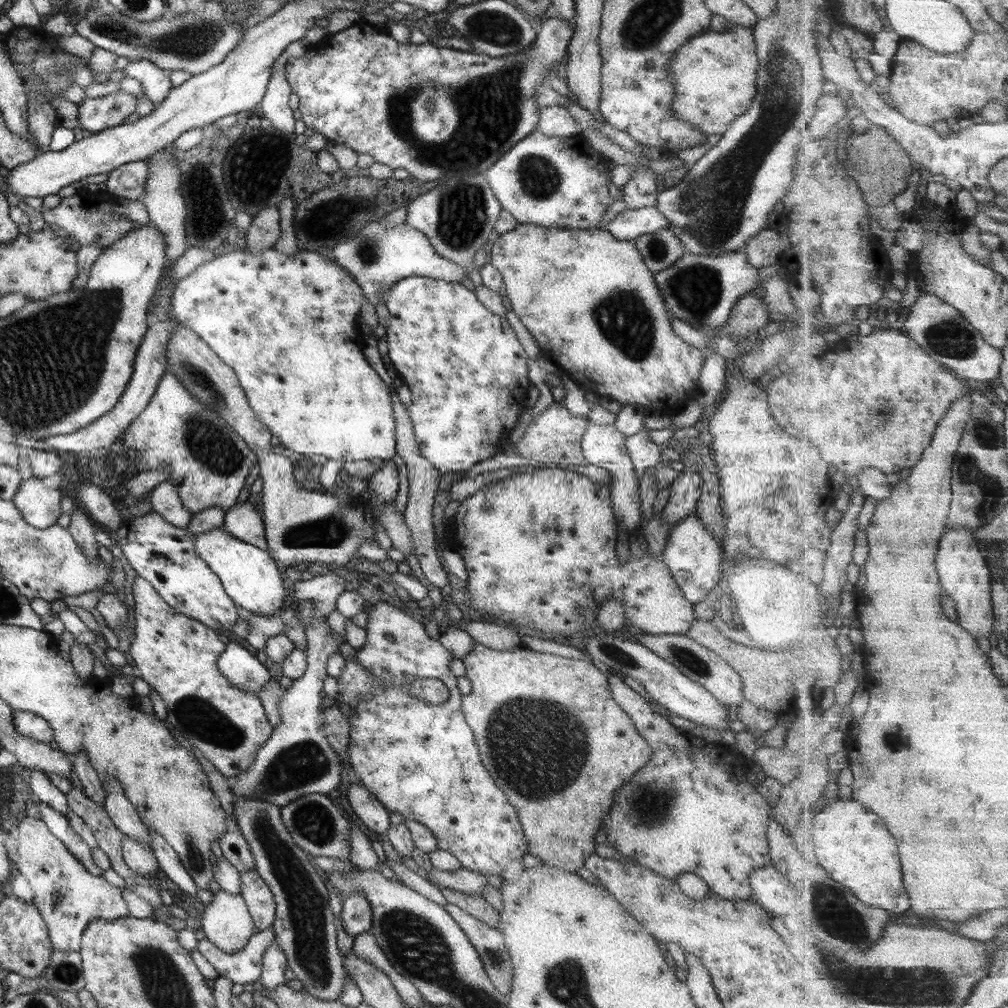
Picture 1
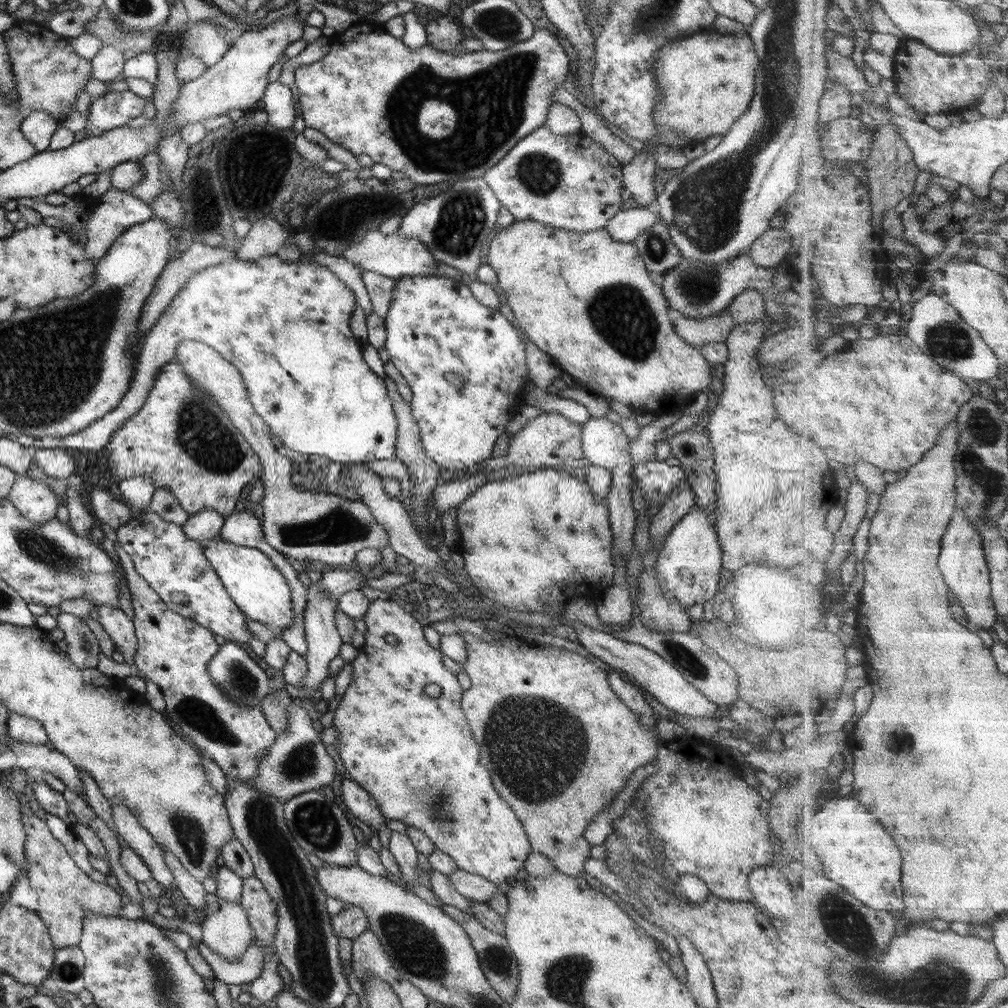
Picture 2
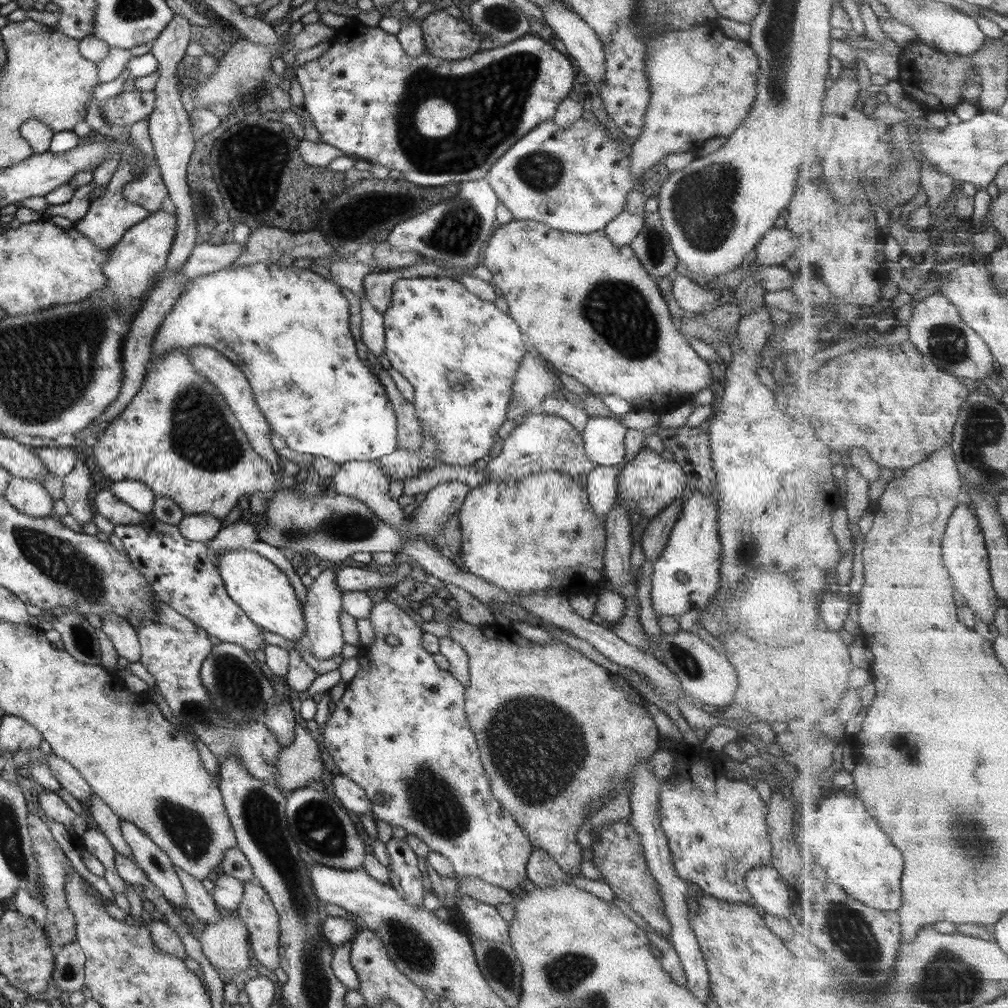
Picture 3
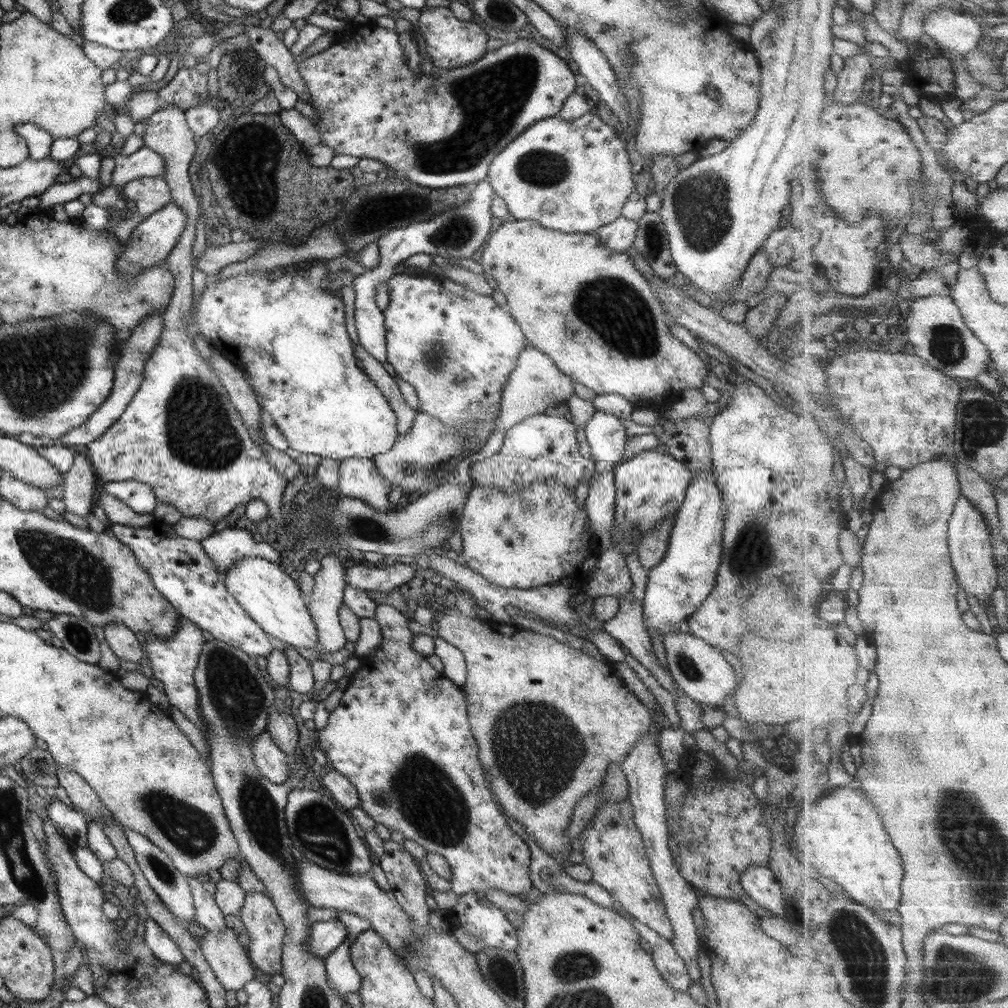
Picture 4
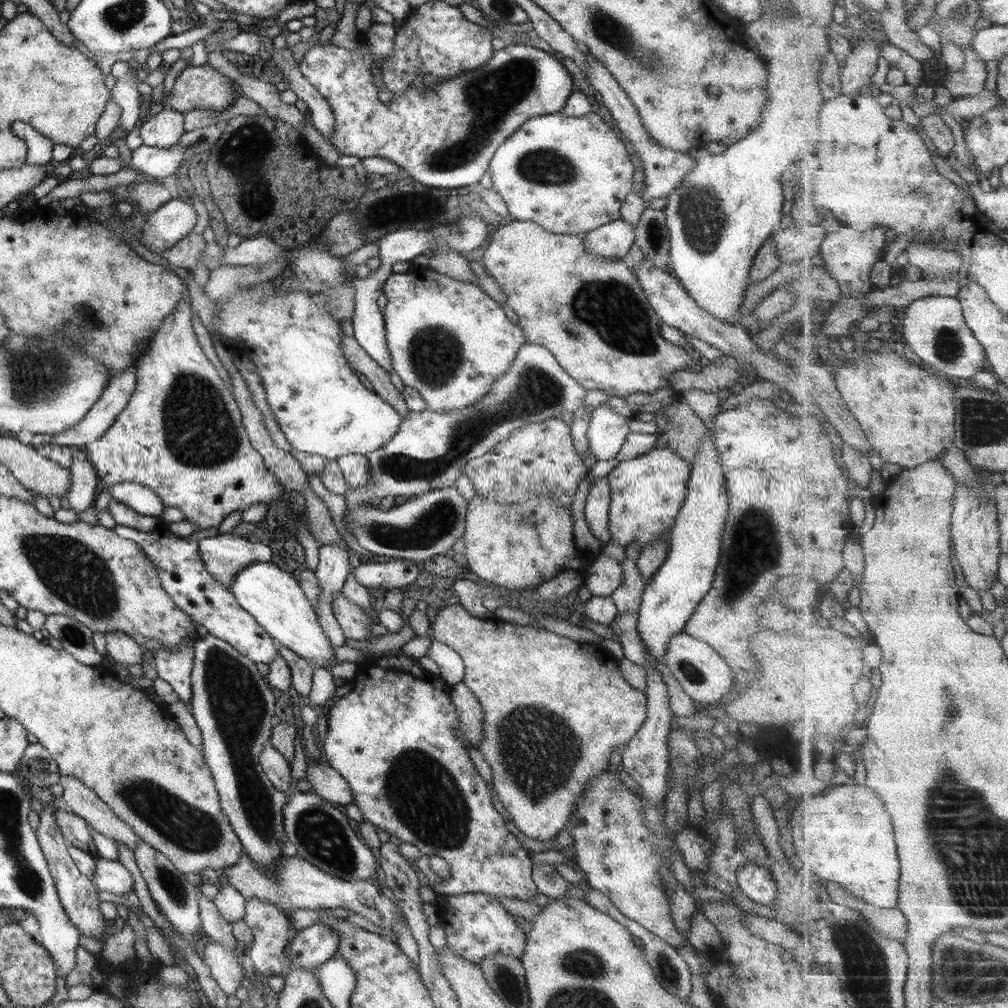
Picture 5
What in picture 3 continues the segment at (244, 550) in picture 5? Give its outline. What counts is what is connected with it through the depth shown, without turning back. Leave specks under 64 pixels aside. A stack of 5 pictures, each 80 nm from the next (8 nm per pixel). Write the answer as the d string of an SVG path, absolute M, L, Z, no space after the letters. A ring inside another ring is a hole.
M246 515L237 519L234 523L221 527L219 532L205 543L216 554L243 549L256 552L259 556L269 560L271 564L283 571L283 574L286 574L291 586L294 588L297 600L303 606L306 598L306 588L300 578L293 572L289 561L281 553L282 550L273 545L265 544L259 539L258 531L249 523Z

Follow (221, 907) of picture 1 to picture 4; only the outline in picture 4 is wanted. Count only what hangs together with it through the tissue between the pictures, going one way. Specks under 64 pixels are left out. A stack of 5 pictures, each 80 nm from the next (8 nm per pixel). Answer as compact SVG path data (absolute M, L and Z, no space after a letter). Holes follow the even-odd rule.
M226 928L223 932L218 932L218 934L207 932L200 939L199 944L203 957L205 957L205 961L211 967L217 982L223 986L226 992L241 990L245 981L253 979L254 968L247 957L243 939L235 935L231 929Z

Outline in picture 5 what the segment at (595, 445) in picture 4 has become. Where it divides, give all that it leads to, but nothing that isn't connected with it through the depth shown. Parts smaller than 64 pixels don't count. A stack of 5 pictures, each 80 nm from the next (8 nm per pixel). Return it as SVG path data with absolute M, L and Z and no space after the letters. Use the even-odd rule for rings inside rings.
M607 404L594 408L590 415L586 430L590 451L596 460L609 460L623 446L630 418L619 416Z

